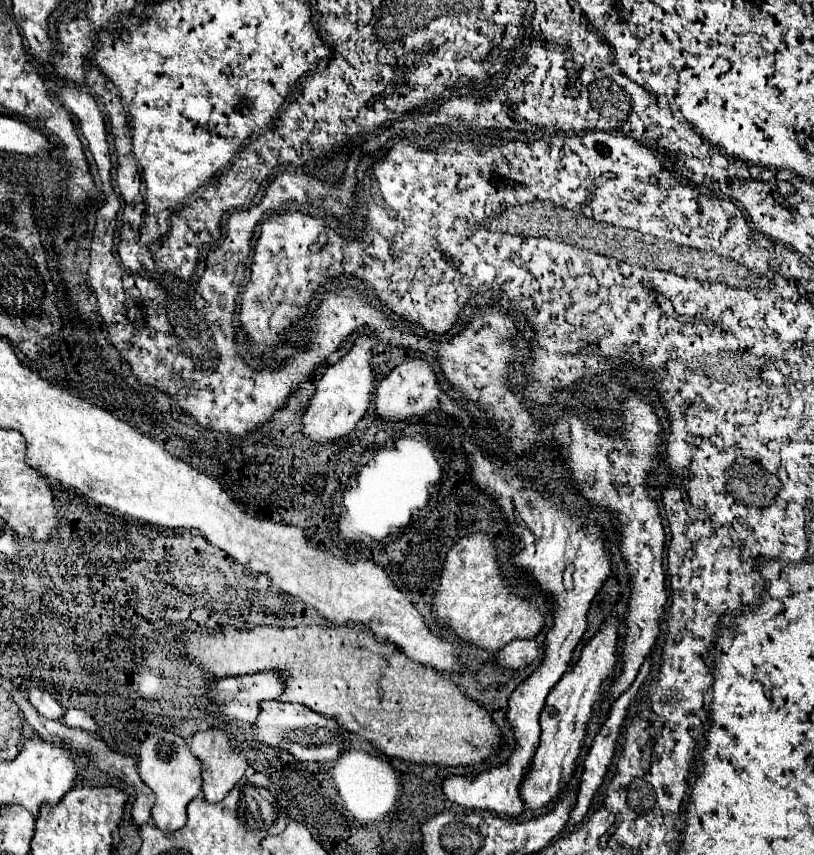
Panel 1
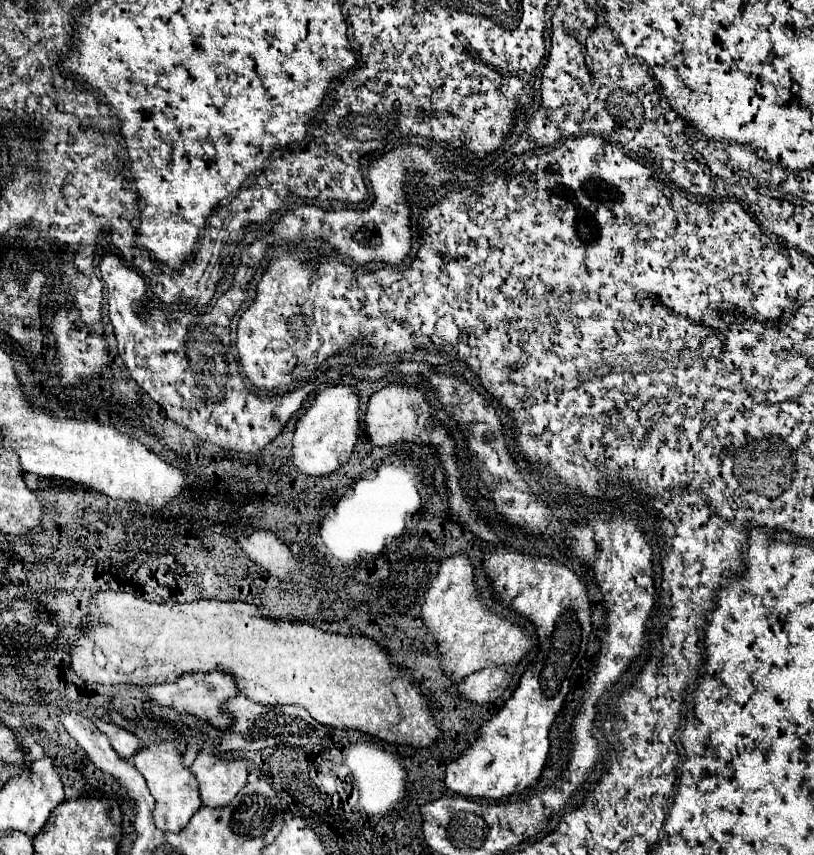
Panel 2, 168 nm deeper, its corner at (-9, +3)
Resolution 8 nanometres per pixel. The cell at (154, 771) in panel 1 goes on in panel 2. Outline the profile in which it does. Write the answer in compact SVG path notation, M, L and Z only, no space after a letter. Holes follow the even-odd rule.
M155 742L135 754L135 768L145 776L149 792L153 794L157 806L153 810L155 826L161 832L181 832L189 818L199 810L199 784L189 768L183 766L181 750L175 742Z

